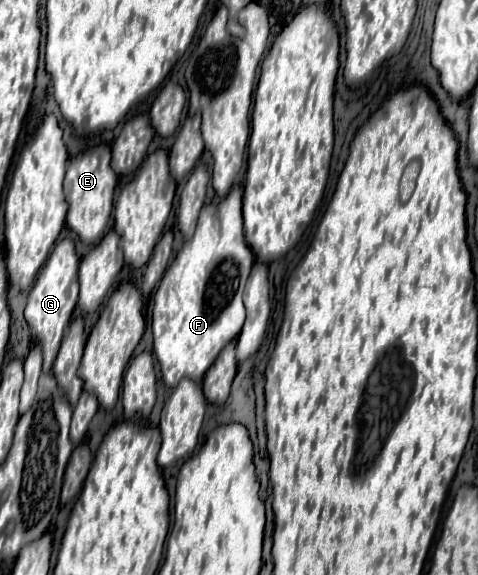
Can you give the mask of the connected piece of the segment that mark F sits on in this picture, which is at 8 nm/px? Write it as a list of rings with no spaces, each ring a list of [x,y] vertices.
[[[234,185],[228,197],[220,205],[206,203],[202,207],[194,237],[184,243],[184,247],[180,249],[174,263],[164,273],[154,293],[154,317],[152,317],[154,357],[160,363],[162,377],[168,387],[176,387],[182,379],[192,379],[200,383],[206,369],[210,367],[210,363],[214,363],[222,347],[226,347],[230,339],[238,337],[238,331],[242,331],[242,323],[246,319],[242,295],[252,265],[254,265],[254,255],[246,245],[244,225],[242,225],[242,187]]]

